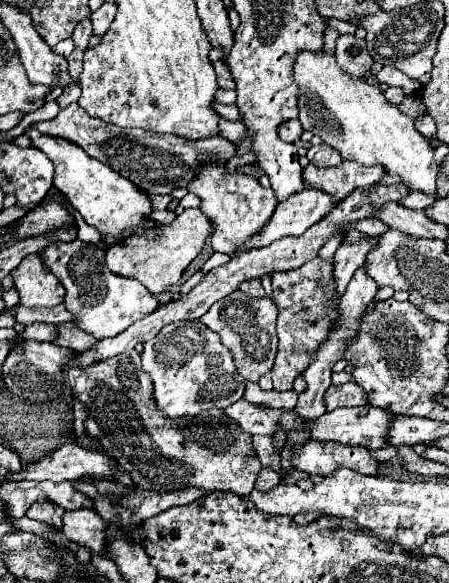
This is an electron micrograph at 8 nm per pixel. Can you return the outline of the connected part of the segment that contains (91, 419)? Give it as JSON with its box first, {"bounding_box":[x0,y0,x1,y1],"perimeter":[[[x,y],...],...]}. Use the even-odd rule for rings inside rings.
{"bounding_box":[67,350,261,496],"perimeter":[[[131,350],[105,362],[97,362],[95,366],[87,366],[85,370],[73,368],[67,372],[67,384],[87,408],[85,430],[99,440],[107,456],[115,458],[119,466],[131,474],[137,488],[153,492],[173,492],[197,486],[211,492],[229,490],[239,496],[247,496],[253,492],[253,484],[261,470],[261,462],[259,458],[249,454],[253,448],[251,434],[241,430],[241,426],[227,418],[223,410],[207,410],[203,414],[183,418],[169,418],[167,414],[159,414],[159,410],[155,410],[151,376],[141,370],[139,352]]]}

